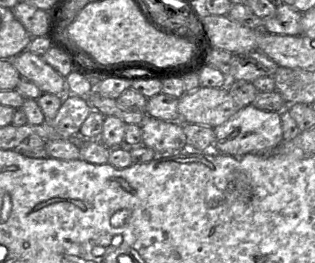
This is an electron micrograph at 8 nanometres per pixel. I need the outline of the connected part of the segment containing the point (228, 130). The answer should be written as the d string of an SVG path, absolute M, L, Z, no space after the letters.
M252 104L242 107L226 122L215 127L214 132L213 149L234 157L248 153L272 152L284 140L280 112L261 110Z

